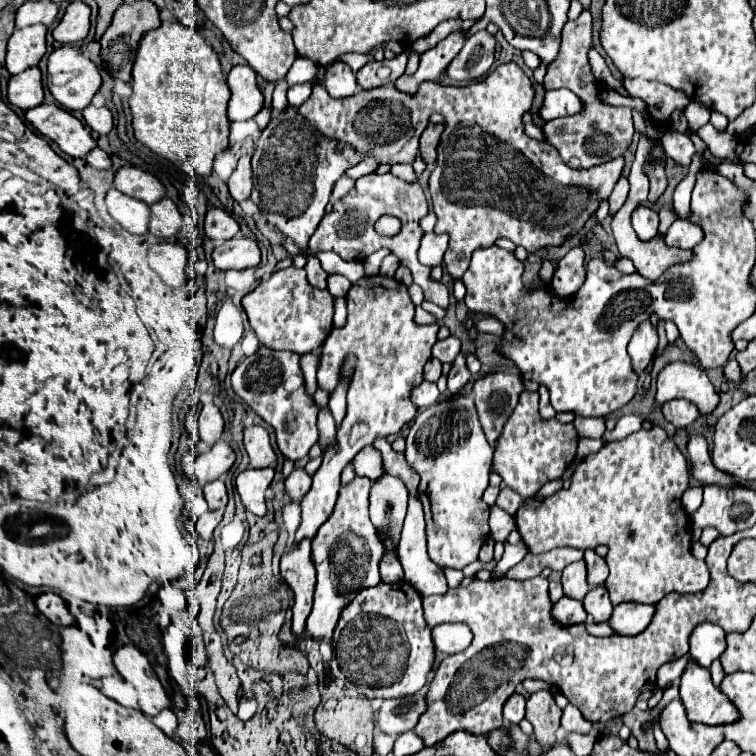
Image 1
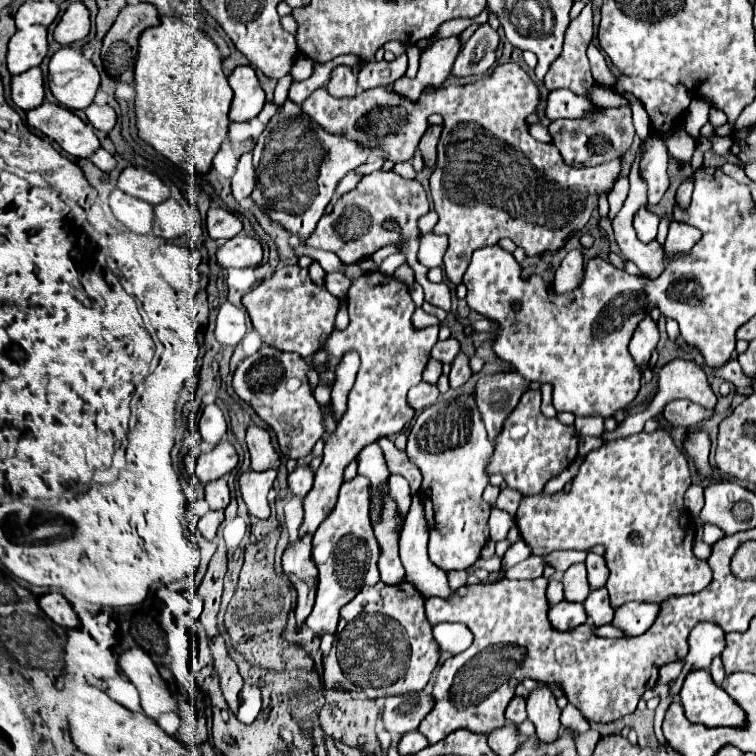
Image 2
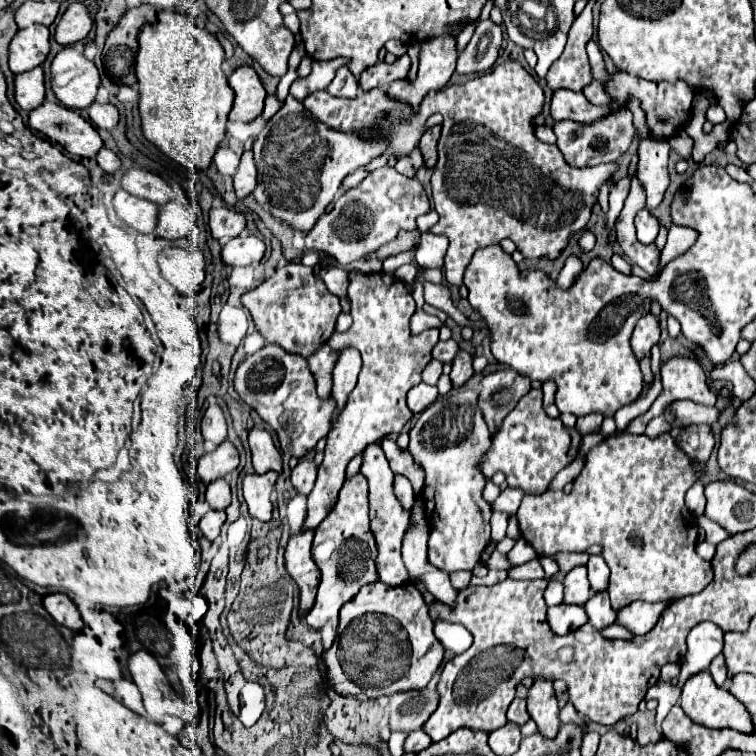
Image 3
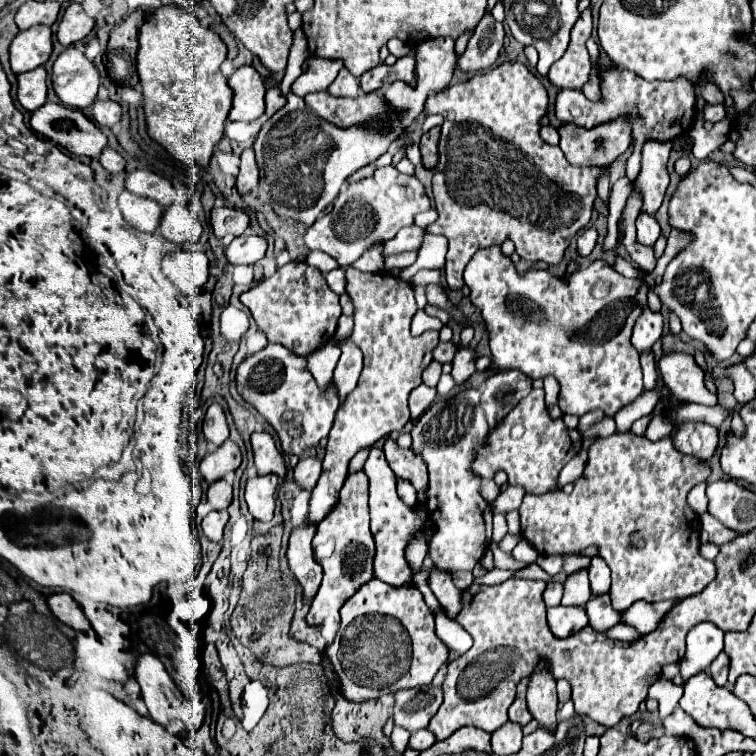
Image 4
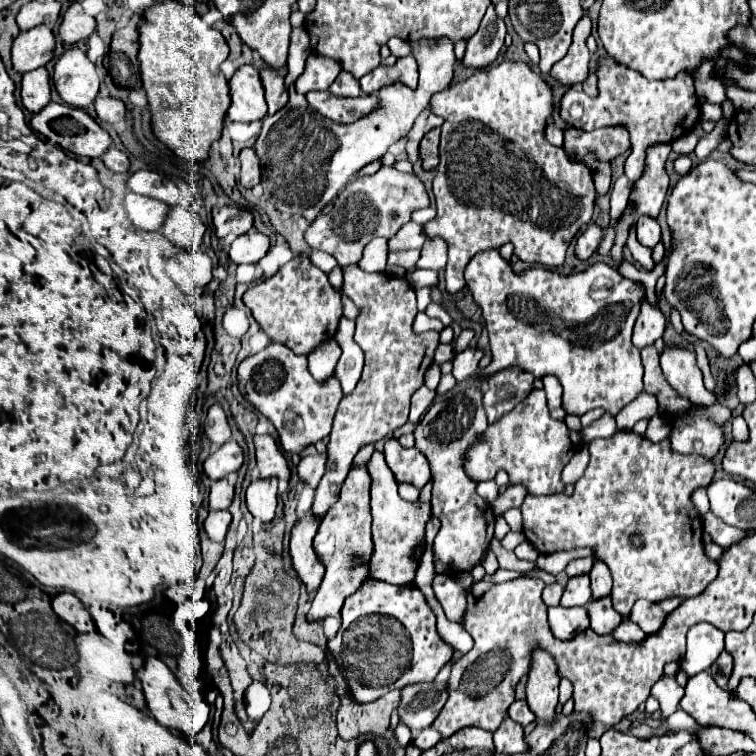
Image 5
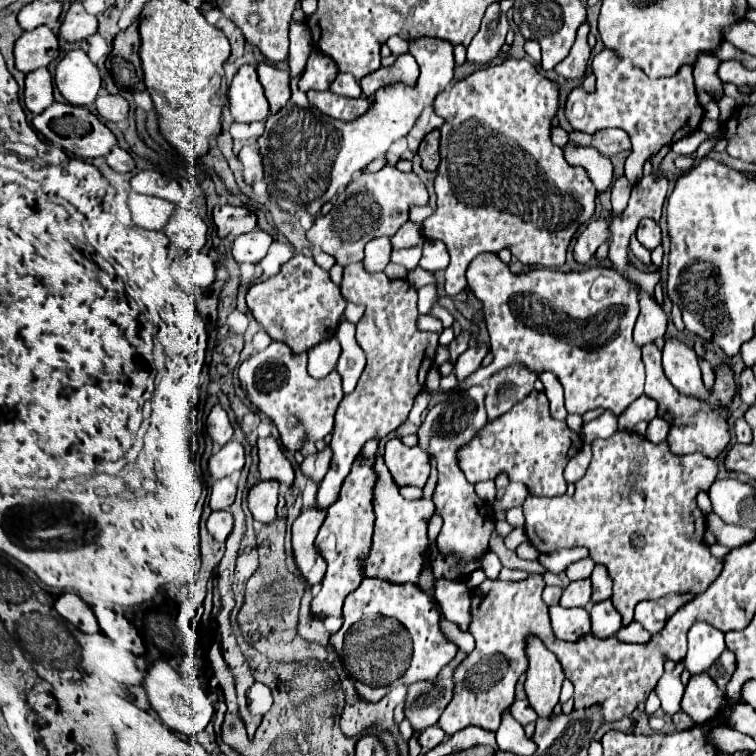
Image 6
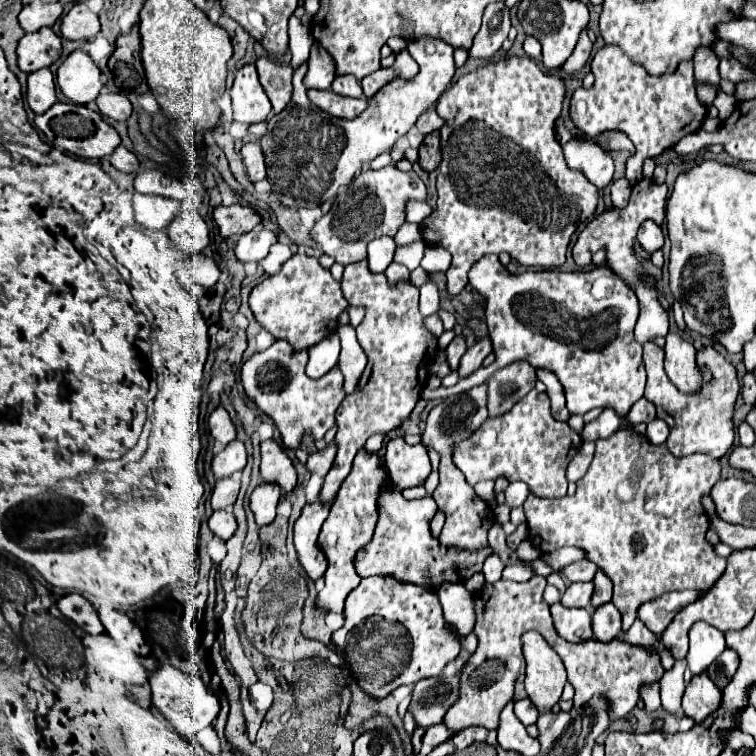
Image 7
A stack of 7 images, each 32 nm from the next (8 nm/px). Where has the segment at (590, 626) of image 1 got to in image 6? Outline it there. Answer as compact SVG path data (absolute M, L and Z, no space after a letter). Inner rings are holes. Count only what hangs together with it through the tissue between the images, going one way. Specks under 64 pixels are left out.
M632 622L632 624L628 624L628 626L622 626L620 632L616 632L614 636L616 636L619 641L634 644L646 644L652 637L648 631L644 630L644 628L640 628L638 622Z

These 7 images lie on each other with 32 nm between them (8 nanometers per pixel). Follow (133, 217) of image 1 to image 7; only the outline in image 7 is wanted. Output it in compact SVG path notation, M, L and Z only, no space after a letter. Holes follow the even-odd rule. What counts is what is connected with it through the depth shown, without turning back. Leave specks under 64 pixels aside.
M134 194L132 196L132 208L134 208L134 220L142 228L150 230L164 230L174 214L180 208L180 202L168 200L162 196L144 196Z

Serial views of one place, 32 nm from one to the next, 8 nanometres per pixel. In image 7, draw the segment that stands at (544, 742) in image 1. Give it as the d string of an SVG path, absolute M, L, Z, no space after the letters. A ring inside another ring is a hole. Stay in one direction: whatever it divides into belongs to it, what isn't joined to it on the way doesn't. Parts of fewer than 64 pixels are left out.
M526 632L522 636L526 656L526 692L540 714L550 712L558 704L566 672L556 652L546 644L538 632Z

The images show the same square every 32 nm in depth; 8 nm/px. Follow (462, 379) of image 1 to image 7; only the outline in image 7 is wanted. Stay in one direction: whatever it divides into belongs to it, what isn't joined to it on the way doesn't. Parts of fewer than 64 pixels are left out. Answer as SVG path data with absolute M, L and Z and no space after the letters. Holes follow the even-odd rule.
M478 340L472 348L466 350L466 354L462 356L460 360L460 366L458 366L458 376L460 378L466 378L470 376L472 372L476 372L480 366L482 366L482 360L492 352L492 346L490 346L490 340Z

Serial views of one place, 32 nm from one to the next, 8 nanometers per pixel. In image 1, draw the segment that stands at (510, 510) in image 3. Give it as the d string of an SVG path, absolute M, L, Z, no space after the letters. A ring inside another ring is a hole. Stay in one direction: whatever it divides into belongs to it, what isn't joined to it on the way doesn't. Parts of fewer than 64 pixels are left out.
M502 488L500 490L498 500L496 500L496 506L500 506L502 510L506 510L508 514L514 516L516 510L520 508L520 504L522 504L522 498L514 490L510 490L510 488Z

